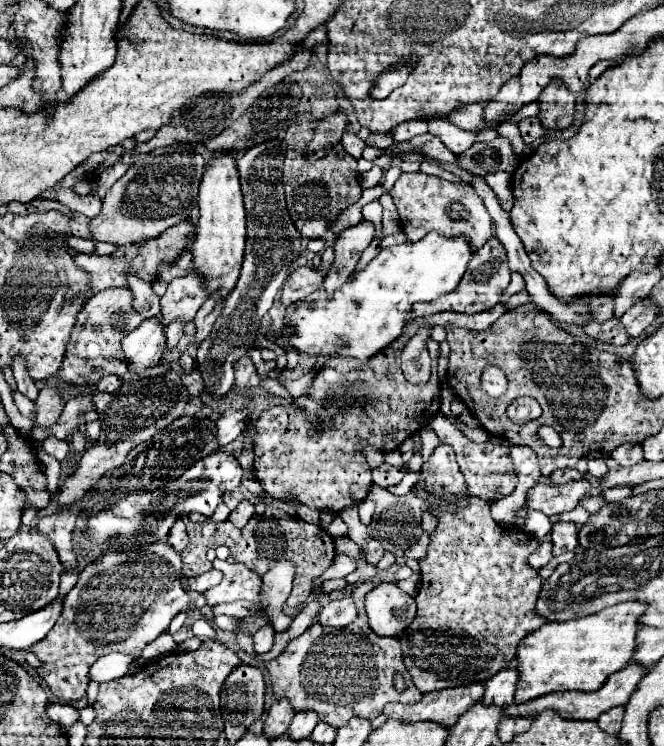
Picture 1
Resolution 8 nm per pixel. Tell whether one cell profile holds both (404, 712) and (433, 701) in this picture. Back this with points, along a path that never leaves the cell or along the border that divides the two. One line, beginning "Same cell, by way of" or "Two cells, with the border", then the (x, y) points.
Same cell, by way of (420, 708)

